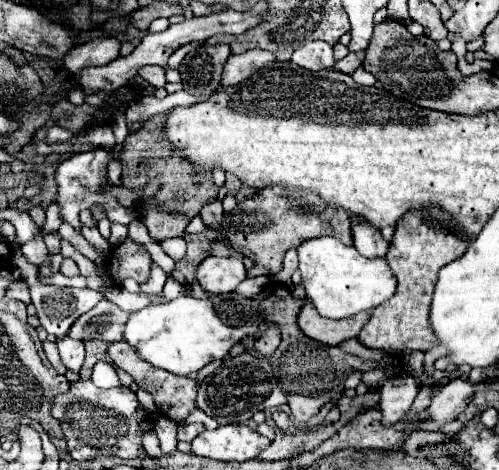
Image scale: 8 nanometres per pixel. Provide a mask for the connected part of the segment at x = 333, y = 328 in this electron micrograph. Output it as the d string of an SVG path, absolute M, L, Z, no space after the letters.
M305 302L299 316L297 316L297 326L301 332L317 342L323 342L327 346L337 346L343 340L355 338L363 324L369 320L371 312L359 312L351 318L341 318L341 320L329 320L323 318L315 312L311 302Z

